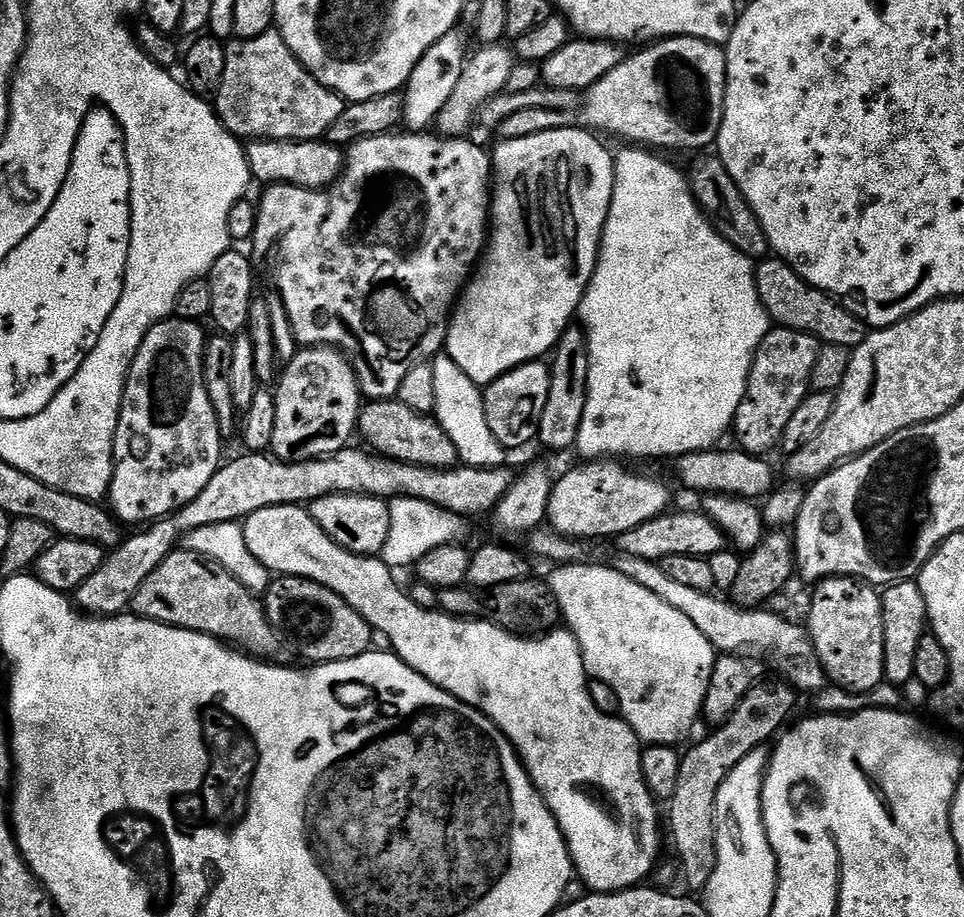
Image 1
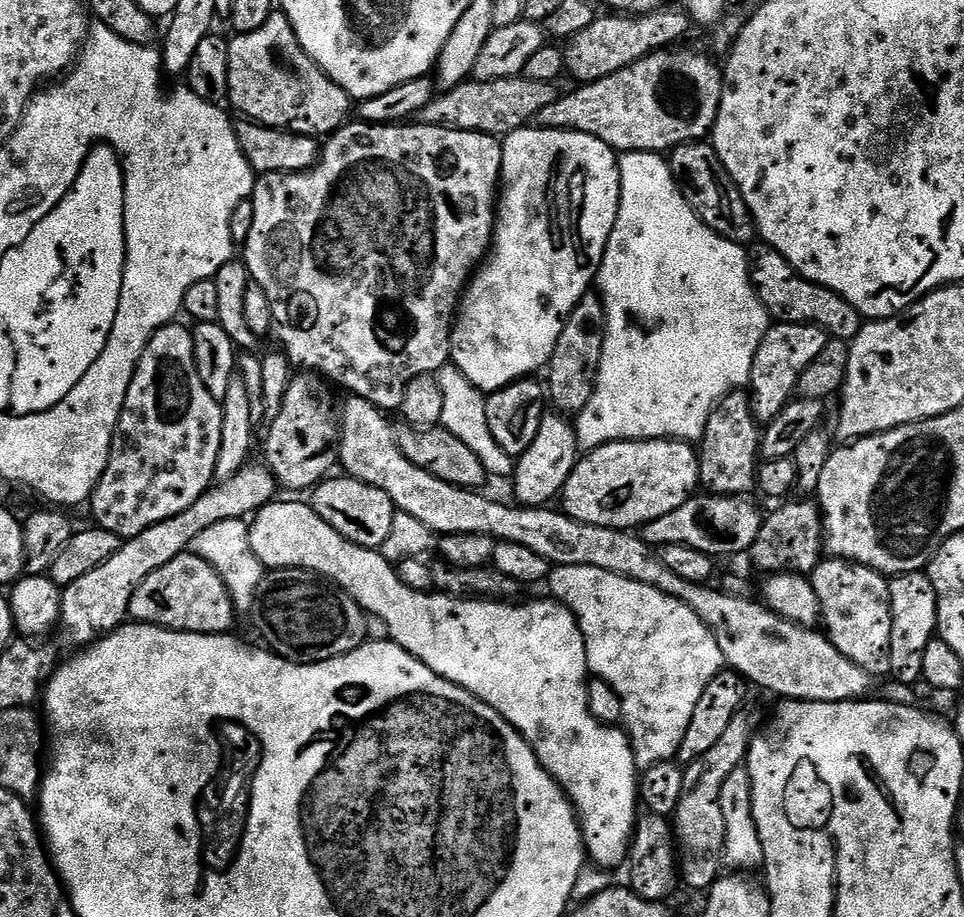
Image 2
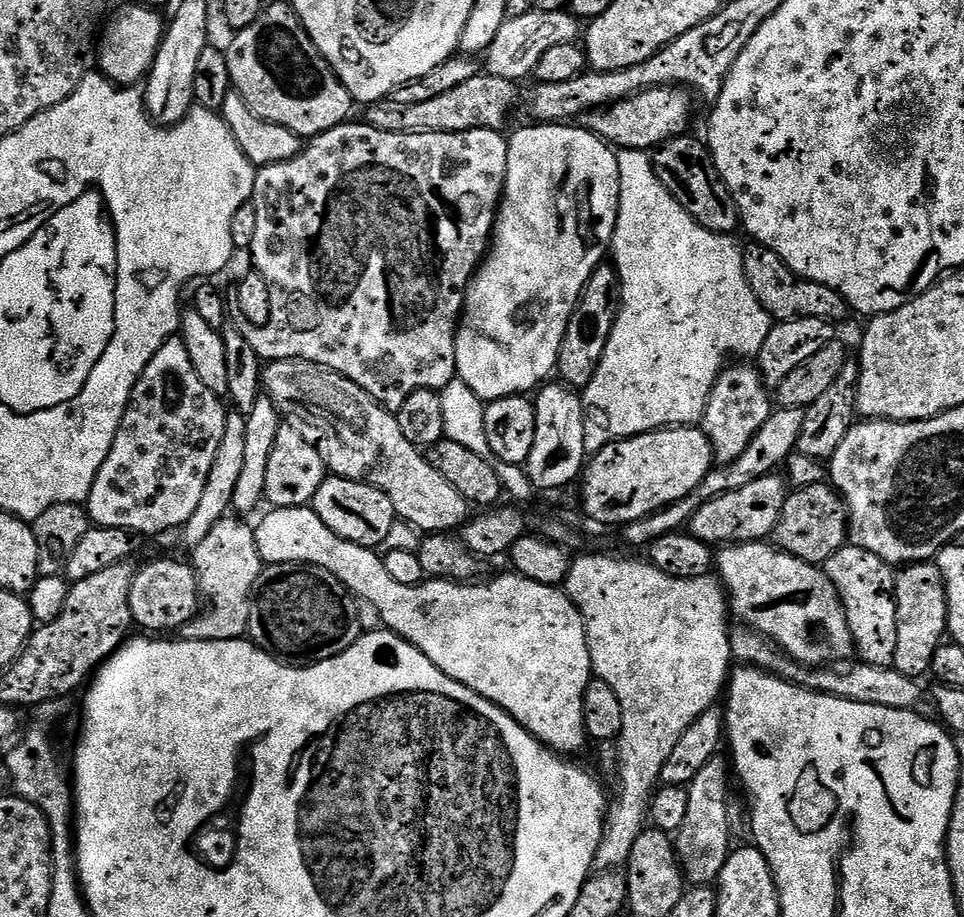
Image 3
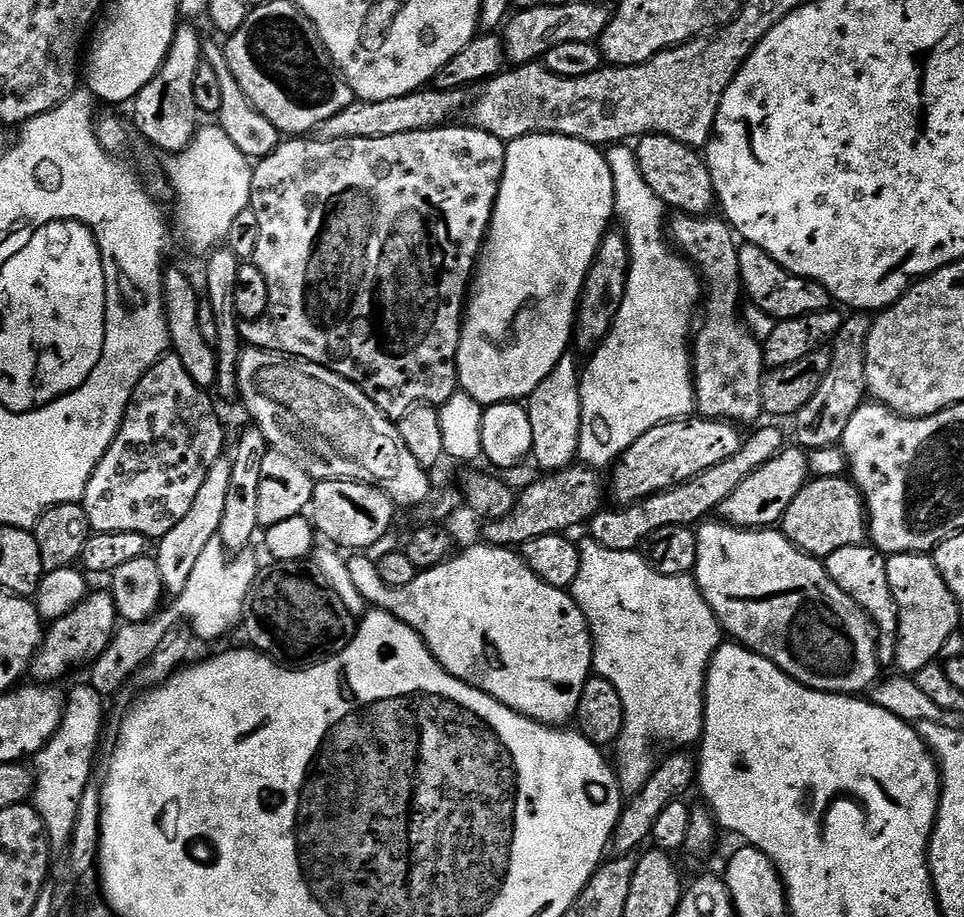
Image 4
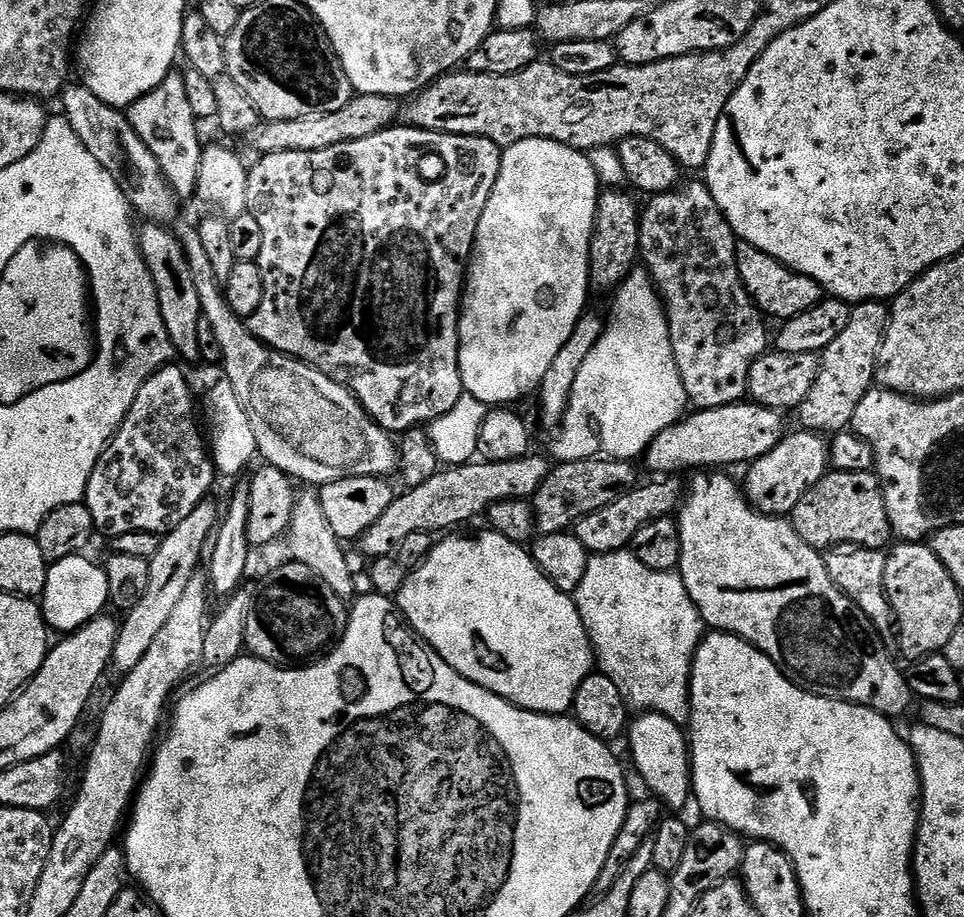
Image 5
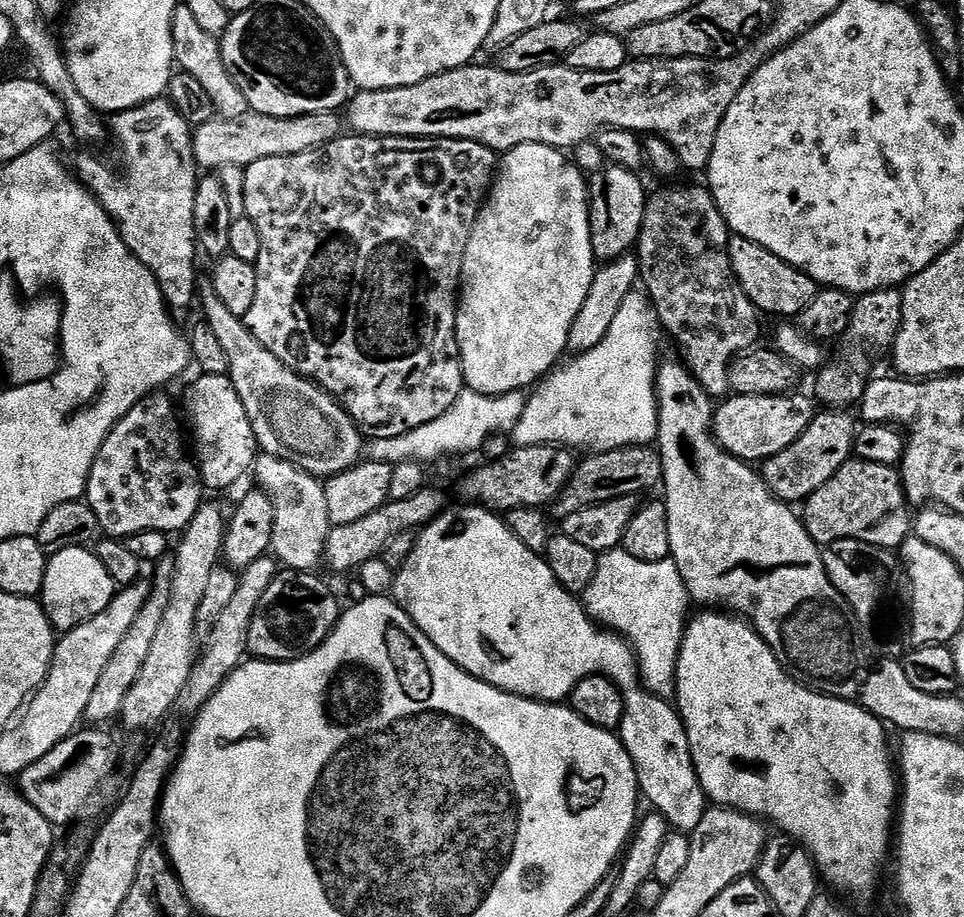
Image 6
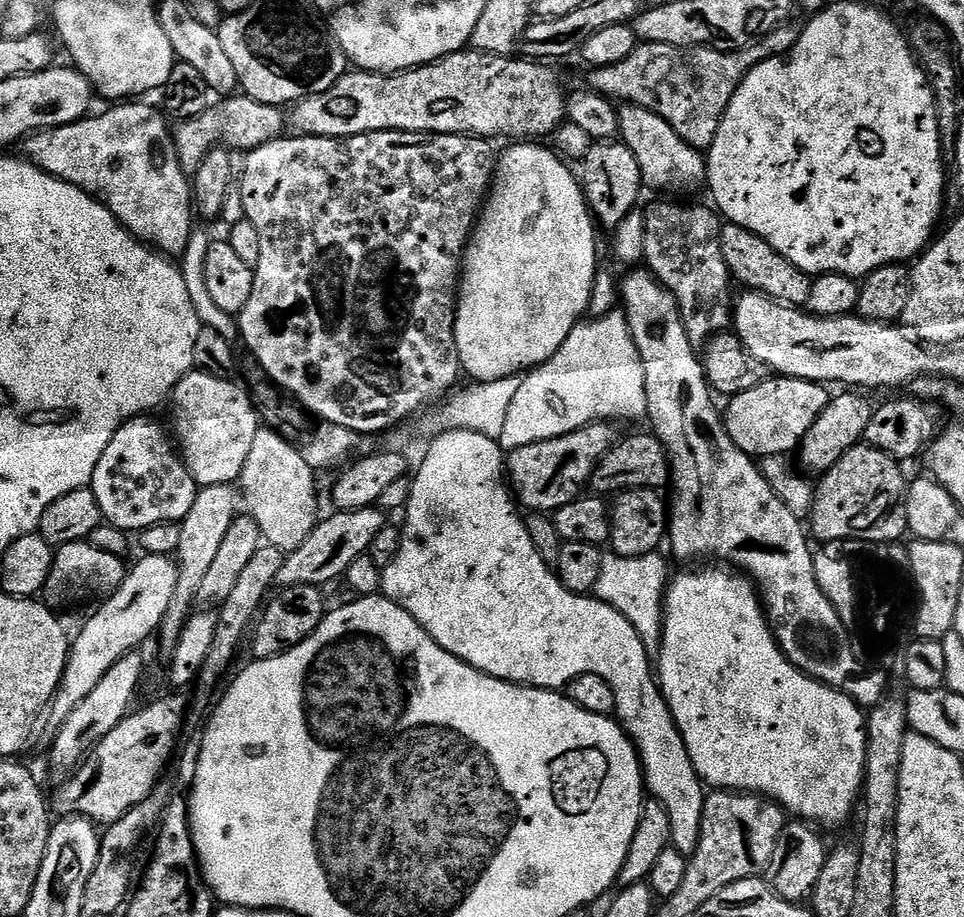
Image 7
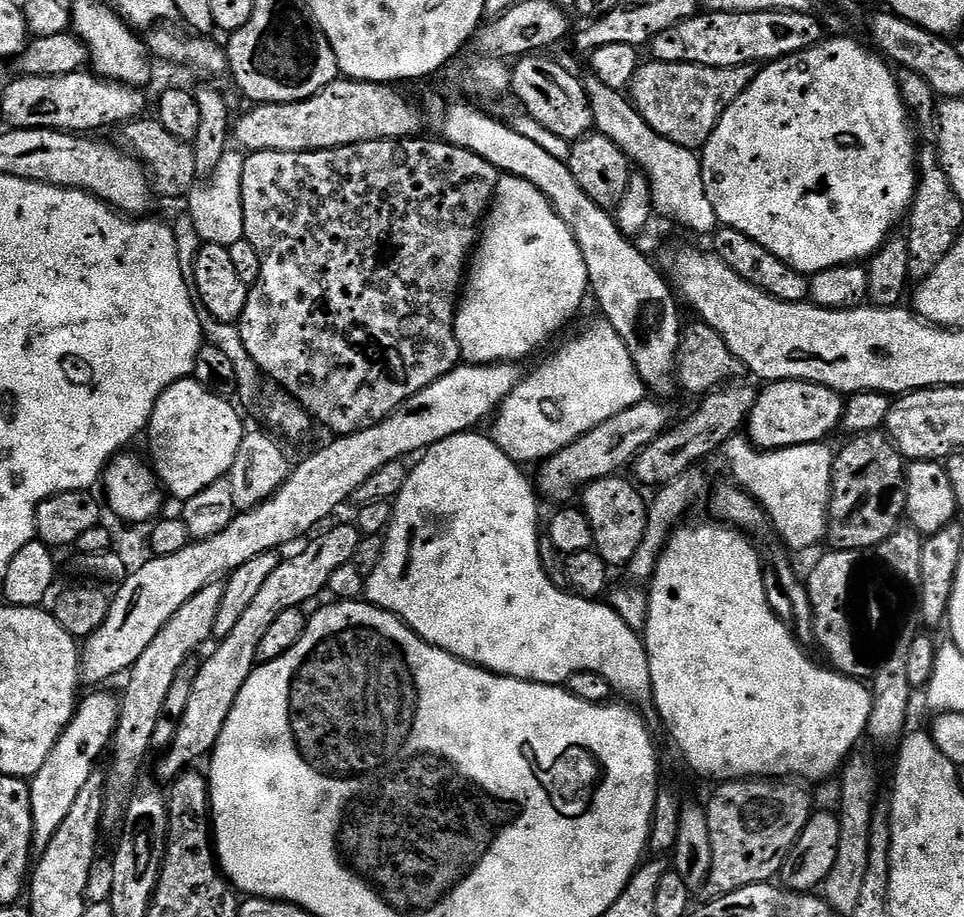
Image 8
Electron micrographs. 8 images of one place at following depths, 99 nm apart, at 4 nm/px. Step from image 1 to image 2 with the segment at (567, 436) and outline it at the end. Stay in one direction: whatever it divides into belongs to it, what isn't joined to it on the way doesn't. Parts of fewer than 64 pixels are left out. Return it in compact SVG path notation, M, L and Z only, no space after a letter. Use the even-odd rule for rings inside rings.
M589 290L565 319L562 334L558 334L558 346L554 346L554 354L546 365L546 373L548 372L546 396L551 407L552 404L556 407L553 409L557 413L578 414L586 410L596 389L596 375L600 369L607 325L604 301L596 290Z

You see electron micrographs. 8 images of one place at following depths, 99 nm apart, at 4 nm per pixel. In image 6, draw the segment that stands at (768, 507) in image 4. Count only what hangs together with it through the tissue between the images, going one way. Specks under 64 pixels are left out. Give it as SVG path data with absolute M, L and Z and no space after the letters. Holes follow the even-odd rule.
M844 410L817 411L813 415L808 429L795 442L790 446L786 446L786 450L782 450L778 454L771 456L770 459L763 461L758 475L777 500L803 502L807 500L810 494L814 494L814 490L818 490L818 486L826 486L826 482L830 482L830 478L834 474L838 474L840 467L852 456L852 442L856 437L858 427L857 421L855 419L852 421L848 415L849 413Z

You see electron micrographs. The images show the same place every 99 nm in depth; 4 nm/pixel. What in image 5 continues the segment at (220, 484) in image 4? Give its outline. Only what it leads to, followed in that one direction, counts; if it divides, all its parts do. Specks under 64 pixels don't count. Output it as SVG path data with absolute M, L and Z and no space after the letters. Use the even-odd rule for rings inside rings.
M211 502L199 504L178 526L174 526L161 539L158 550L148 560L148 581L146 582L146 594L142 594L139 602L133 608L127 609L128 616L119 625L110 661L111 671L117 672L117 677L127 676L138 662L142 662L146 650L154 643L154 637L162 631L162 626L170 619L170 613L174 611L174 606L182 602L186 594L188 585L193 583L196 572L196 563L201 563L210 541L218 527L218 508ZM201 555L201 556L200 556Z

